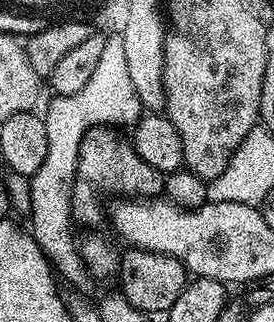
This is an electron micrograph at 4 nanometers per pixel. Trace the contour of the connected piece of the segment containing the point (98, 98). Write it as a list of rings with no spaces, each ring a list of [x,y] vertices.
[[[121,36],[105,37],[105,48],[101,52],[101,61],[85,88],[76,94],[60,94],[54,99],[51,114],[54,122],[47,127],[49,152],[45,152],[45,161],[35,174],[30,175],[31,182],[31,224],[30,234],[47,255],[47,259],[60,279],[71,286],[83,290],[93,282],[87,273],[87,265],[77,249],[77,238],[71,235],[67,224],[71,222],[71,191],[76,185],[75,165],[79,159],[81,136],[90,126],[109,126],[112,128],[134,127],[144,113],[137,88],[129,76],[129,63],[125,61],[125,40]]]

